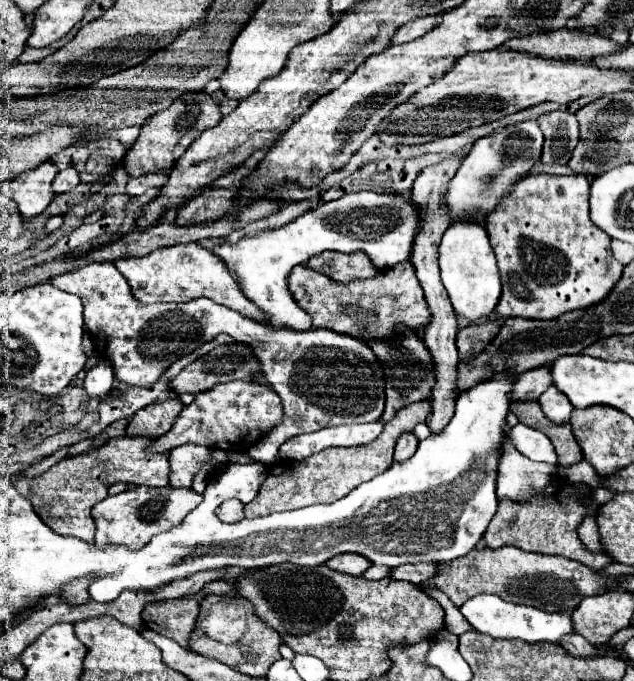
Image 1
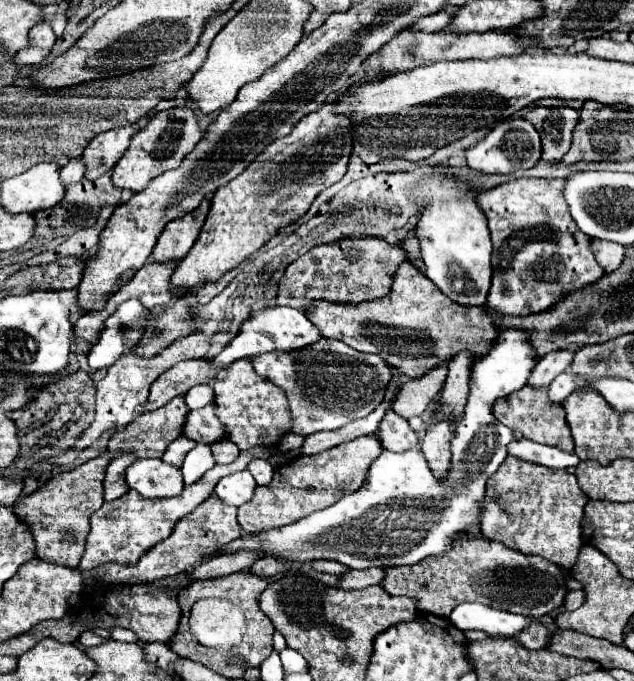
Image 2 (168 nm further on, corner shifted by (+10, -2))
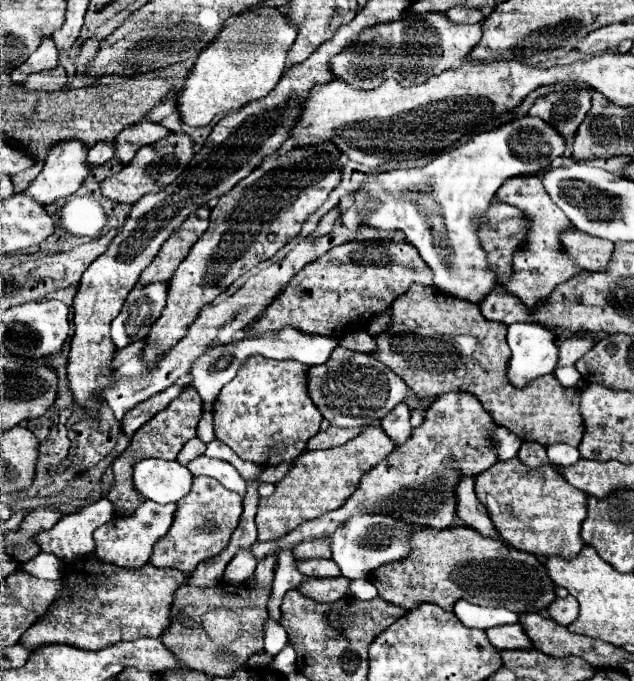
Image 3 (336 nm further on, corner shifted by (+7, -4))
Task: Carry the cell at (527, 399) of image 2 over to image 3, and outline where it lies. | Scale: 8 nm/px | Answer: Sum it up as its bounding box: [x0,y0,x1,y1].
[370,284,584,446]

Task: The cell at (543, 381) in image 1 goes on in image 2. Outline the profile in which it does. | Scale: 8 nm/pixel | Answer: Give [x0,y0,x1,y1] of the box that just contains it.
[529,350,573,386]

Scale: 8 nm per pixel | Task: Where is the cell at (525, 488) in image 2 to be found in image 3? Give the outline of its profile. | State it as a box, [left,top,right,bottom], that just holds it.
[474,458,588,560]

